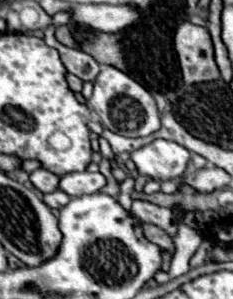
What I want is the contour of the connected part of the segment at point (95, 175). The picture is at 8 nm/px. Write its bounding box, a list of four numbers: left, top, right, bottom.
[59,172,105,196]

